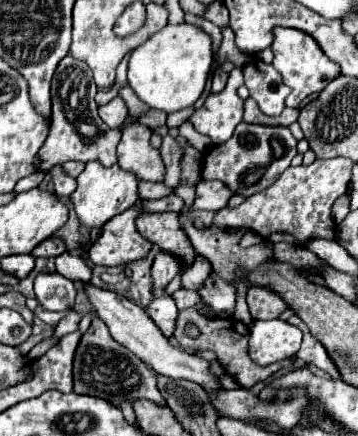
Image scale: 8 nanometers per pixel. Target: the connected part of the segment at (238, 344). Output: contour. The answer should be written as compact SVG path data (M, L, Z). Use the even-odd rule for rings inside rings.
M194 307L182 309L178 313L178 323L176 323L176 329L174 329L174 337L176 337L176 341L184 349L206 349L206 351L214 351L216 359L222 365L222 369L226 371L226 375L230 375L242 389L250 389L252 385L256 385L260 381L266 381L276 371L290 369L294 365L294 359L296 359L296 357L290 357L290 359L284 359L284 361L273 363L266 367L258 367L248 357L248 327L242 321L238 321L238 319L208 319L208 317L202 317ZM188 321L192 321L192 323L198 325L198 329L200 329L200 337L198 339L190 339L190 337L184 335L184 325Z

